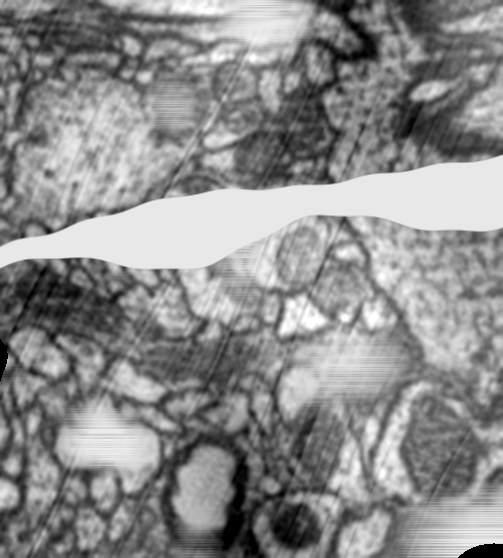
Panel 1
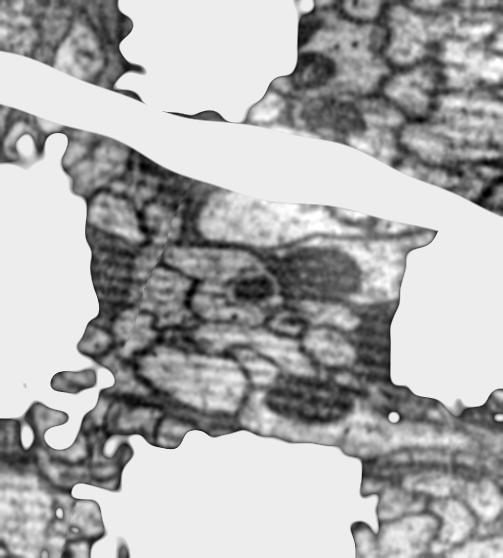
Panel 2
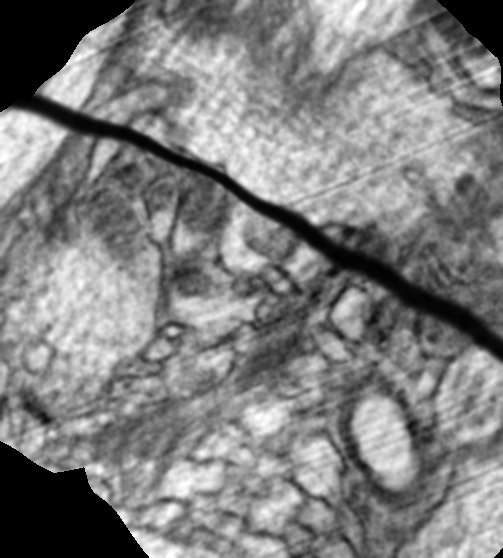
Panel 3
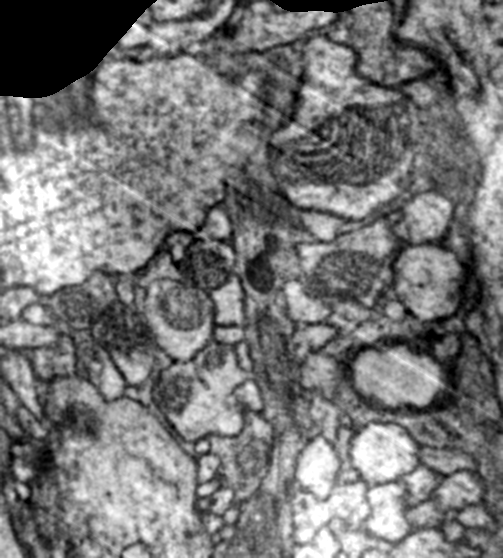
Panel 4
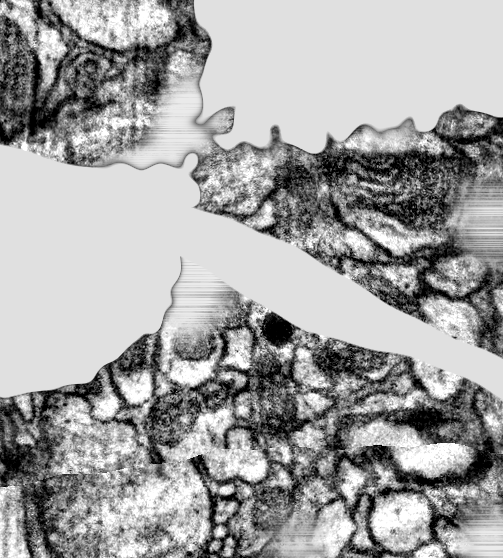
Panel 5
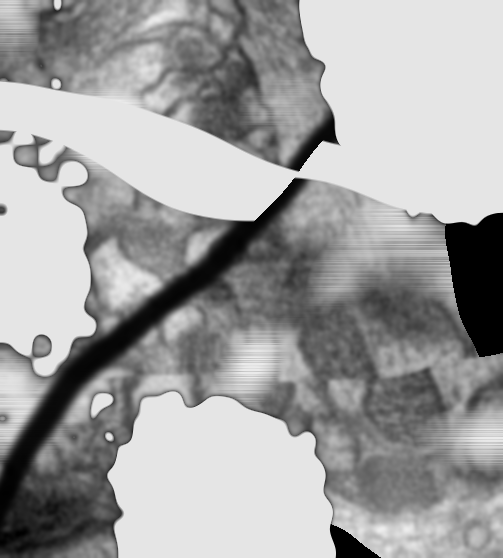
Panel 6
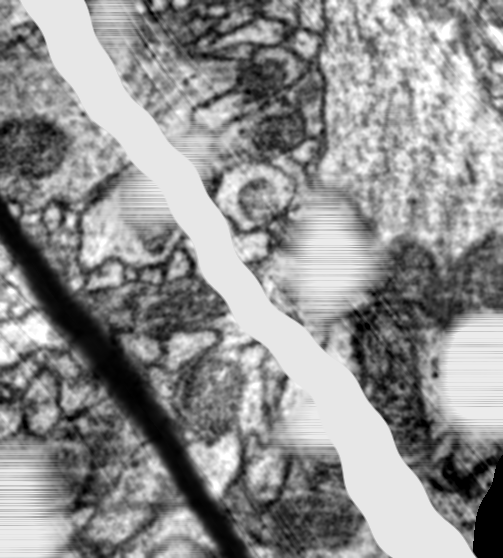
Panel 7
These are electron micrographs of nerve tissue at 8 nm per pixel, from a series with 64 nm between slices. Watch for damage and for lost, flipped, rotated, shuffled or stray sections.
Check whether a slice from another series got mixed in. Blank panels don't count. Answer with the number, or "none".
2

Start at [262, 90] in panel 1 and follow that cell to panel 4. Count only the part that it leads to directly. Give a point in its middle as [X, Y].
[20, 334]

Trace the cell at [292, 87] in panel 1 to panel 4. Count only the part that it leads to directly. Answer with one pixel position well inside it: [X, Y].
[36, 313]

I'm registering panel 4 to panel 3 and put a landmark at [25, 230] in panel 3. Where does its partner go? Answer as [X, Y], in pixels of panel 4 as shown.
[36, 502]

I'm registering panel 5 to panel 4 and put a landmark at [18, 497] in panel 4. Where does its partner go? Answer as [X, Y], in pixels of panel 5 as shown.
[38, 497]

